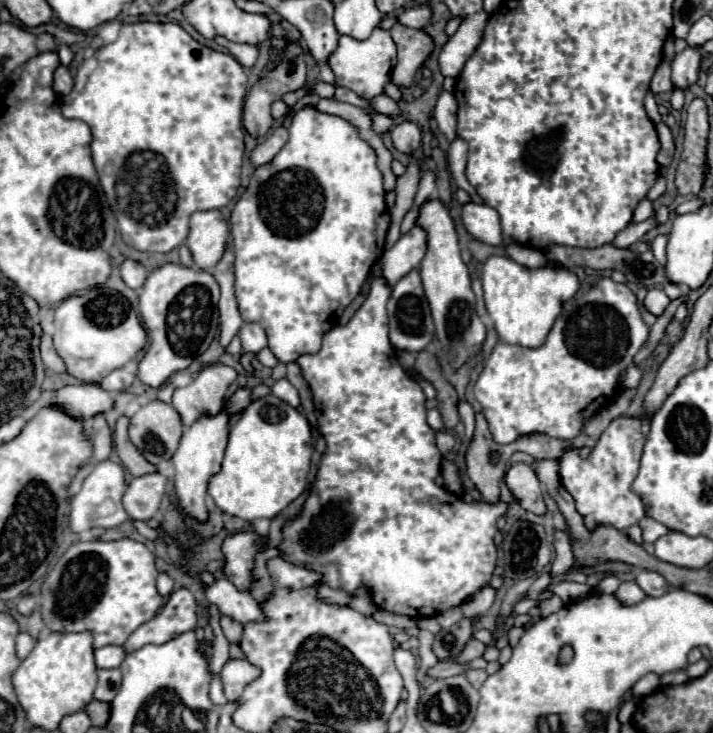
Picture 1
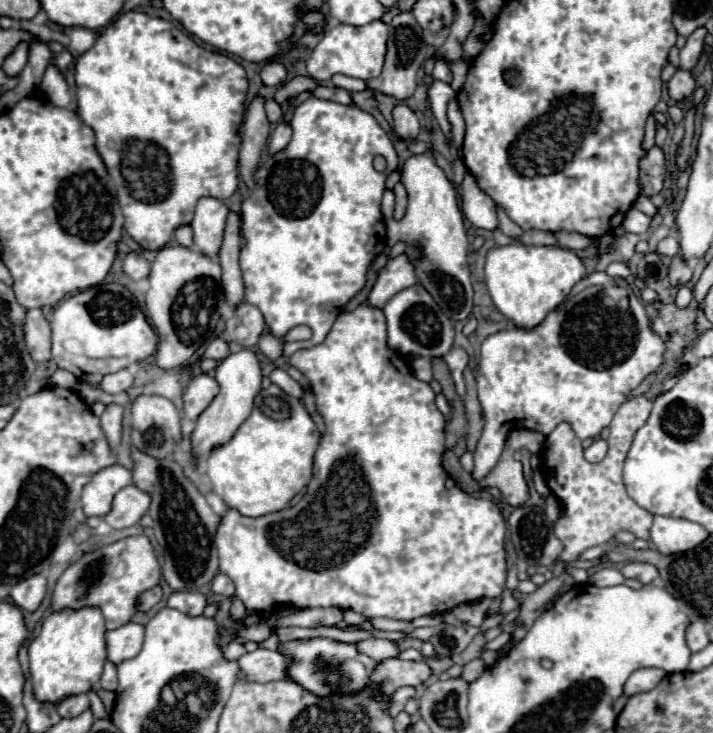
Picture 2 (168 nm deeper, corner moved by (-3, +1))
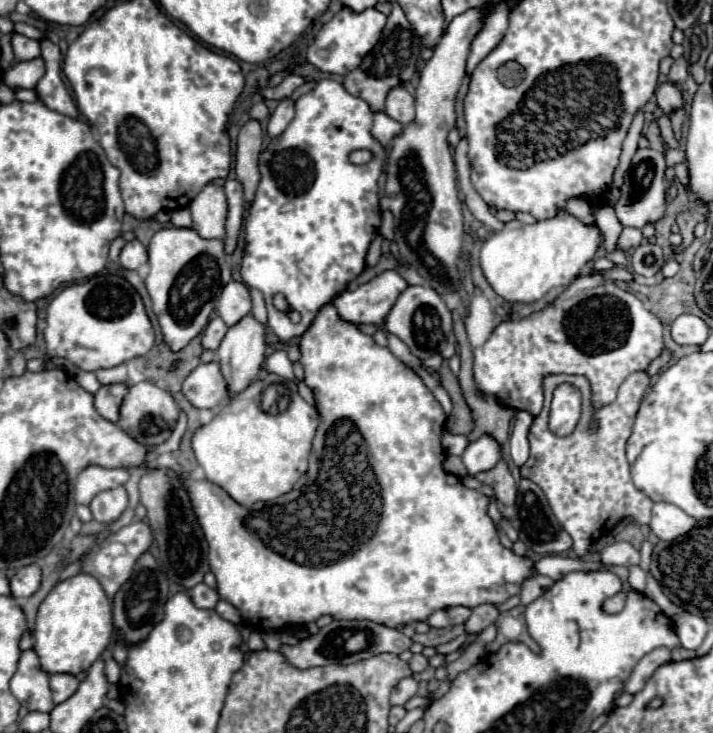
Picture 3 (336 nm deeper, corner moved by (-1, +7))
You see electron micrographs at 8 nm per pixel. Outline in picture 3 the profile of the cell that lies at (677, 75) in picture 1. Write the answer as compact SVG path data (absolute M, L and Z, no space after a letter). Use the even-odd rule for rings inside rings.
M664 82L656 90L656 104L664 114L672 114L672 112L680 110L684 106L684 102L682 102L682 94L680 94L678 86L670 84L670 82Z

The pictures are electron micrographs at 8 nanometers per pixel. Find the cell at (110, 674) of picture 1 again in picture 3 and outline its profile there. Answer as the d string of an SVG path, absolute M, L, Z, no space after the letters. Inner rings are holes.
M110 656L106 658L106 676L108 676L110 684L118 684L118 680L120 680L120 664Z

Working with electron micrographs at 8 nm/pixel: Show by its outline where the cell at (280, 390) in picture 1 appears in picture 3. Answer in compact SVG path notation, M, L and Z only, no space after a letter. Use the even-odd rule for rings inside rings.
M276 350L274 354L270 354L270 356L266 358L264 368L266 368L268 372L274 372L274 374L286 378L286 380L292 380L292 378L294 378L292 362L290 362L290 358L288 358L288 354L286 354L284 350Z

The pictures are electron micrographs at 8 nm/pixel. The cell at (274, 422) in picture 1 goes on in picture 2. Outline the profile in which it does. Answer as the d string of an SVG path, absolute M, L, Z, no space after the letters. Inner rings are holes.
M278 386L262 390L254 400L254 410L238 428L232 440L206 460L206 474L212 490L244 516L266 516L288 508L288 502L310 482L312 458L320 434L304 410L302 402L284 394Z

